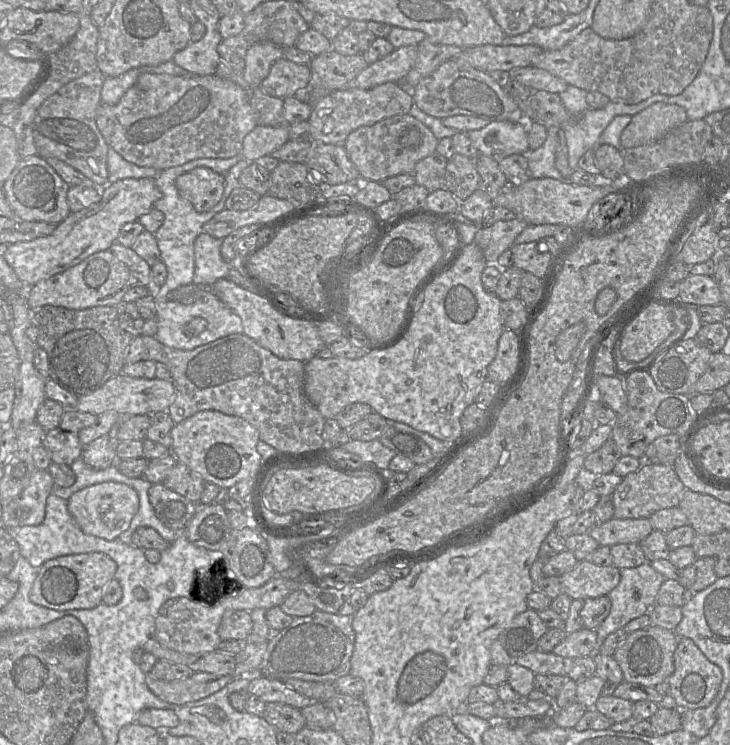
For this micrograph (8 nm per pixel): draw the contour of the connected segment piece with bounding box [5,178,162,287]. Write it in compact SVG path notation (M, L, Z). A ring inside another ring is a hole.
M126 178L102 187L101 200L85 209L71 212L54 231L47 236L31 241L8 245L5 259L16 276L27 287L43 279L71 268L90 255L108 249L121 228L153 208L153 203L162 197L162 192L152 178Z

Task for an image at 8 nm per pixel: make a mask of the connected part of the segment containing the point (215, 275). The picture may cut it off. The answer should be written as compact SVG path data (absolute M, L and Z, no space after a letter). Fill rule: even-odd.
M204 232L196 238L193 284L212 286L219 279L228 277L231 264L221 256L222 240Z

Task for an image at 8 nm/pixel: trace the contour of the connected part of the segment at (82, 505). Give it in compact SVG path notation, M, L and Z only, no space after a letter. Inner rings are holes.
M102 482L87 486L71 495L68 511L81 530L87 534L116 540L126 531L139 509L139 496L130 486L118 482Z

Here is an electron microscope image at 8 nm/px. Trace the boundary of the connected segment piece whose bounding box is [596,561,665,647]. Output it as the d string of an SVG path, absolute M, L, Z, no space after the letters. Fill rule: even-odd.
M646 561L638 567L619 570L621 575L620 581L608 594L611 602L610 612L596 630L598 647L609 634L624 628L631 620L647 614L650 611L656 604L656 596L665 579L662 574L654 570L649 561Z

